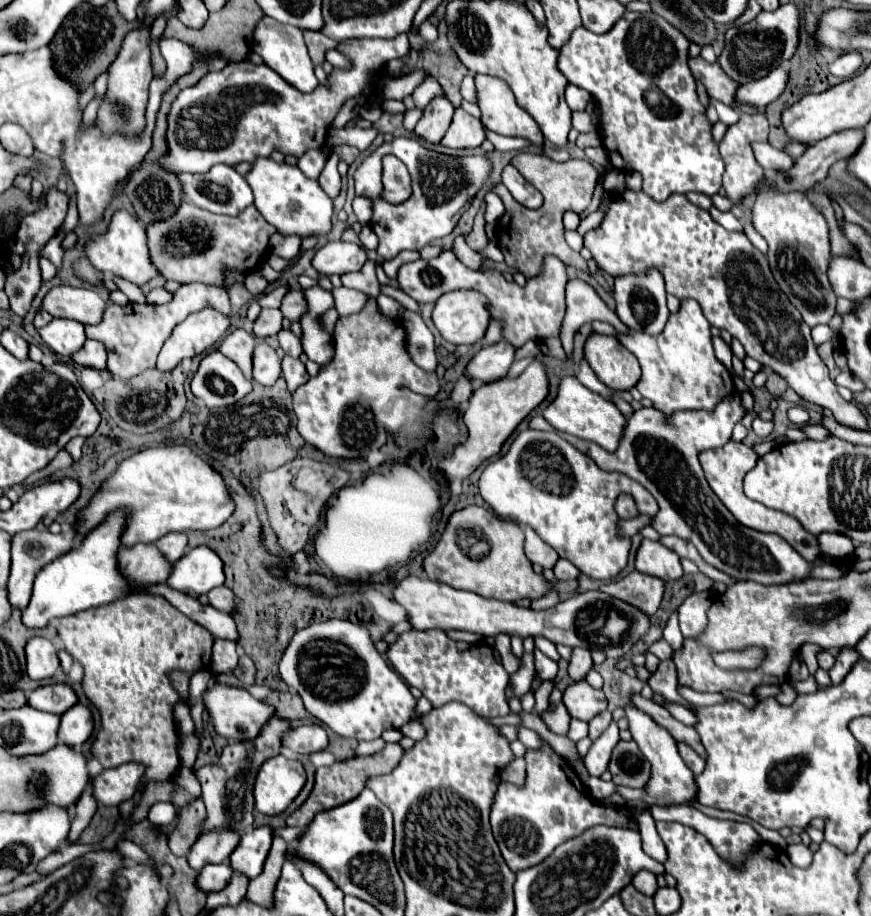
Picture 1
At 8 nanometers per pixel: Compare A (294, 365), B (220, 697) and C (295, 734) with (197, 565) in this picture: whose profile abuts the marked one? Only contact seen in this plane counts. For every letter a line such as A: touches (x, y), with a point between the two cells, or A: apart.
A: apart
B: apart
C: apart

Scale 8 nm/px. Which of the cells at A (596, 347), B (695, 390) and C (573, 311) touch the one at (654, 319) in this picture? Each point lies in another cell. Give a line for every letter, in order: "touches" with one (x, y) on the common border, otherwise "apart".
A: apart
B: touches (650, 333)
C: touches (621, 320)

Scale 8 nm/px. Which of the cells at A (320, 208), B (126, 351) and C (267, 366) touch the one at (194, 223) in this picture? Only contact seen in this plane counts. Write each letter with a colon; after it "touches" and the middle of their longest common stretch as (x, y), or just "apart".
A: touches (265, 218)
B: touches (203, 283)
C: apart

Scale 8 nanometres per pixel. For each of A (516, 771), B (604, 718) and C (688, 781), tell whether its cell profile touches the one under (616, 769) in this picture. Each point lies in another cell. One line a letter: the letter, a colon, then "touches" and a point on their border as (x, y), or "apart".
A: apart
B: apart
C: touches (647, 761)

